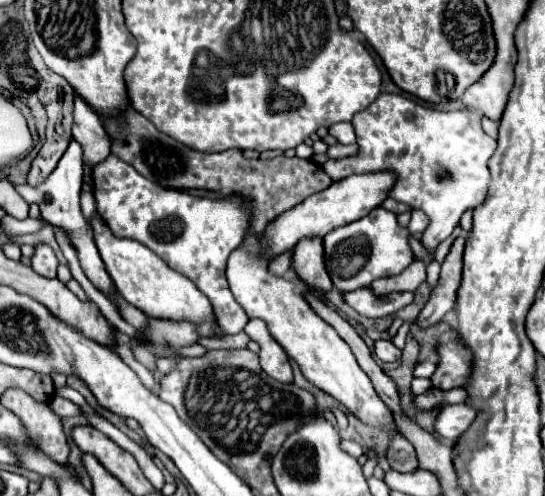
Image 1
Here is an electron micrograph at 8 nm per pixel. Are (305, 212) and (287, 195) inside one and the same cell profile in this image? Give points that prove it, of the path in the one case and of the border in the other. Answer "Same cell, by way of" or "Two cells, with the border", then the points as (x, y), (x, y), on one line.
Two cells, with the border (267, 231), (266, 227), (272, 224), (272, 221), (275, 221), (282, 213), (293, 209), (297, 204), (314, 195), (314, 193), (327, 189), (332, 183)

